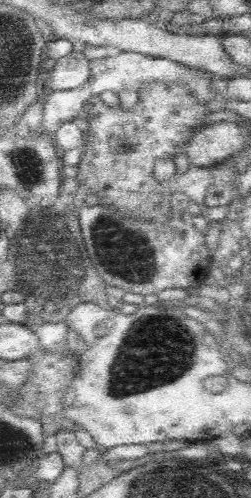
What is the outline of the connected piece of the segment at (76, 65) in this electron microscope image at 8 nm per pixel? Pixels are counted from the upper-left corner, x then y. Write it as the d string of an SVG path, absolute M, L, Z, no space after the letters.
M74 50L66 57L55 60L47 90L72 90L80 87L82 83L86 83L90 74L89 61L82 52Z

